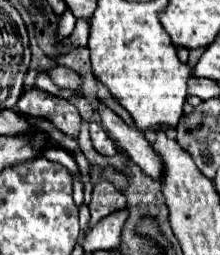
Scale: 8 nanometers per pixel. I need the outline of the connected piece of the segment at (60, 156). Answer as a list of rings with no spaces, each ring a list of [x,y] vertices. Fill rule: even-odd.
[[[50,148],[50,150],[46,150],[44,158],[48,158],[48,160],[54,160],[54,162],[58,162],[58,164],[66,166],[66,168],[68,168],[68,172],[70,172],[74,178],[82,180],[80,168],[78,168],[78,164],[76,164],[74,156],[72,156],[68,150],[64,150],[64,148]]]

